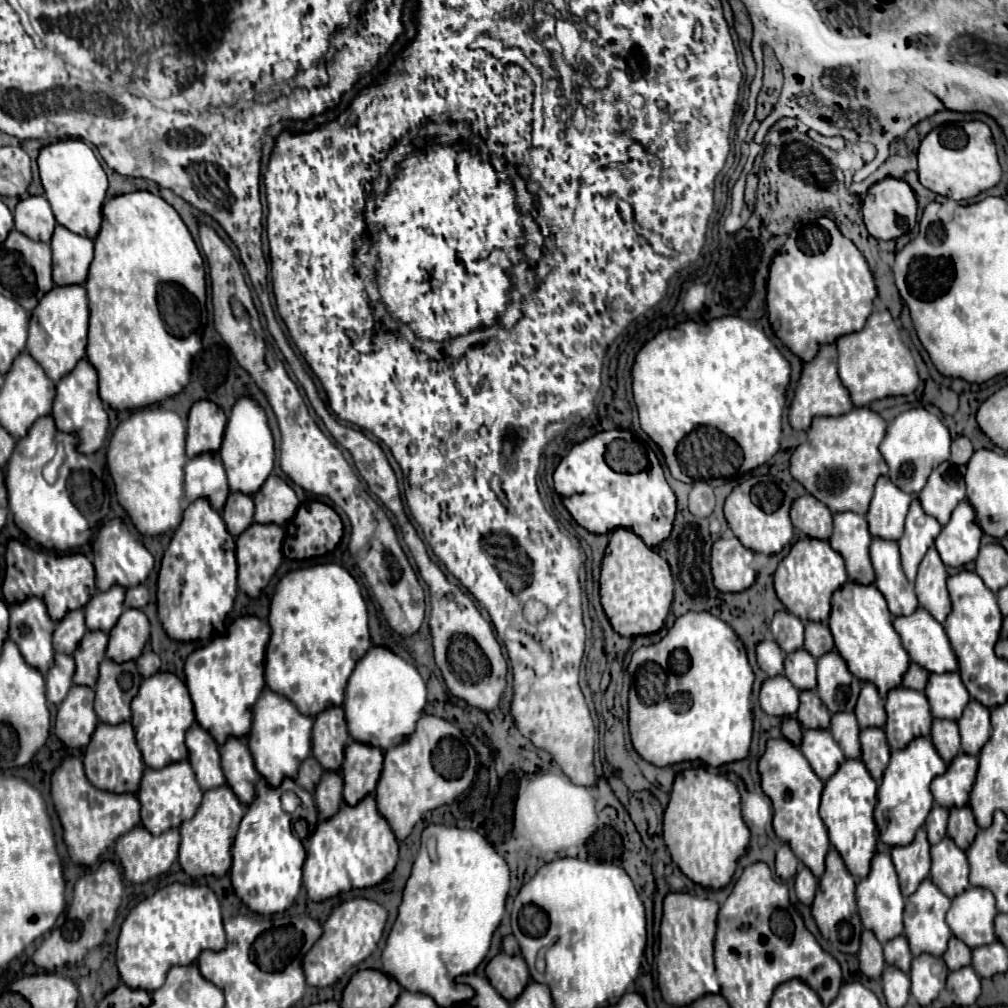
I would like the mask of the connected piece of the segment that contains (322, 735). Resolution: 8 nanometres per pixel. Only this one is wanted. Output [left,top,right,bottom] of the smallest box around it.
[311,707,347,771]

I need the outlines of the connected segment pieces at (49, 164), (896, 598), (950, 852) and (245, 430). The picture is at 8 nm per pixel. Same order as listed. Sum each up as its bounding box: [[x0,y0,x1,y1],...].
[[37,139,107,239],[869,537,917,615],[931,837,969,897],[219,395,275,495]]

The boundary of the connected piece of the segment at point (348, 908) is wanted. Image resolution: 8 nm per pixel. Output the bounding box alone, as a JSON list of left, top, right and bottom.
[301,897,387,987]

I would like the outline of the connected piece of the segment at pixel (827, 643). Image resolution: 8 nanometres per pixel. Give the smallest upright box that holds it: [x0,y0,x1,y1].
[805,621,833,657]

